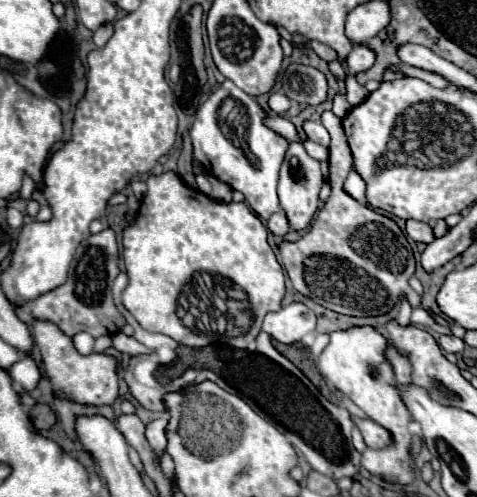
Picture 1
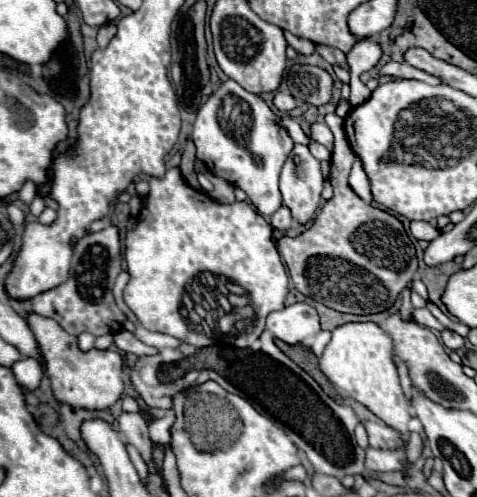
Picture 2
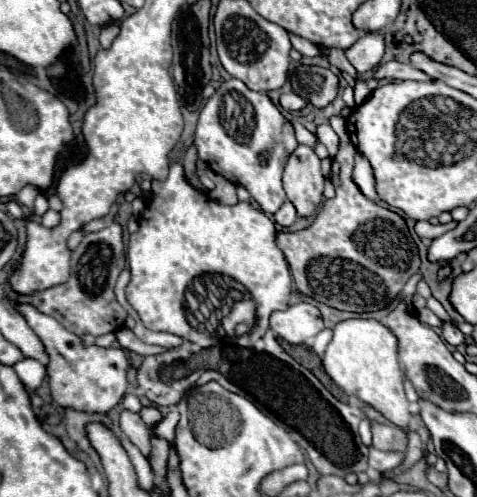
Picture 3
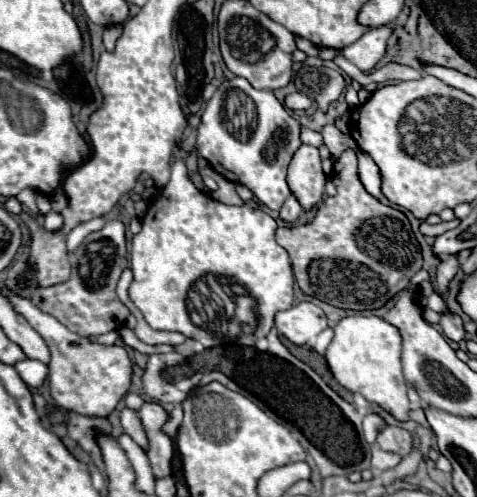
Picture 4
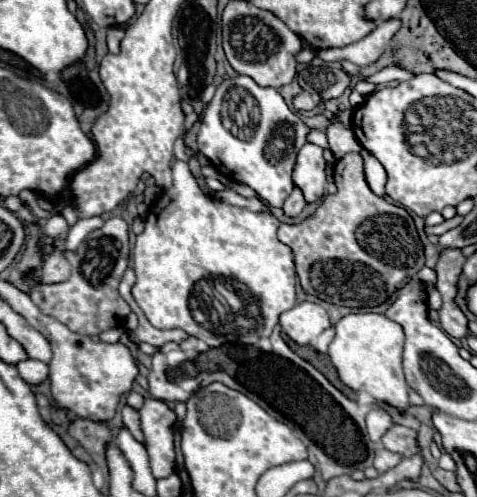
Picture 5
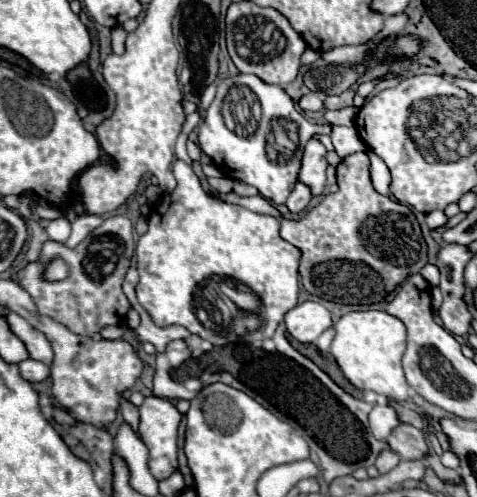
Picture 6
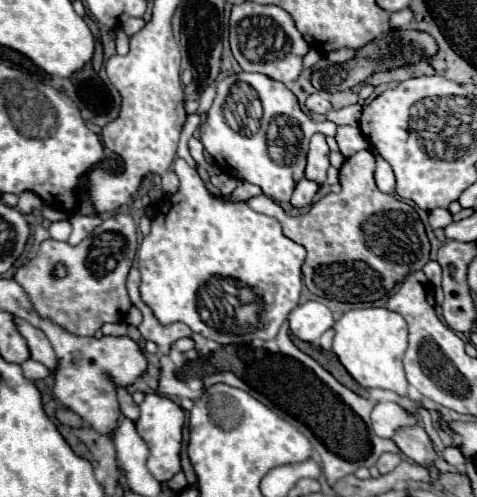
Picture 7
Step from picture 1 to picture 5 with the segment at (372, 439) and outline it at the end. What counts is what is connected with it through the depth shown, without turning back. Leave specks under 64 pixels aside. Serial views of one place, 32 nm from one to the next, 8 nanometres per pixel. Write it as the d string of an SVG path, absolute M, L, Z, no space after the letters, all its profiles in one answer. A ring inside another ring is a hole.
M390 426L388 432L380 438L382 448L396 452L400 456L412 456L420 450L418 442L416 442L416 432L404 426Z

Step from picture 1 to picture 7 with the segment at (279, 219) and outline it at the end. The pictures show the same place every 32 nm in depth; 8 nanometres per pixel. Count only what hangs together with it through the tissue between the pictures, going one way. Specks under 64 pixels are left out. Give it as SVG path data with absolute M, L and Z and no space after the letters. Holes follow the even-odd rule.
M300 180L300 182L296 184L296 188L294 188L292 198L290 198L292 208L304 208L304 206L308 206L308 204L312 202L316 190L318 190L318 186L316 186L314 182L310 182L310 180Z

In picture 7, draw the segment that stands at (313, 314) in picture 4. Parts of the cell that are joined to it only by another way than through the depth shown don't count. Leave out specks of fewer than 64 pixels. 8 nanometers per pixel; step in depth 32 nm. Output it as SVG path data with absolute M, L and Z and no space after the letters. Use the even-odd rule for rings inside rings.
M304 302L288 314L288 324L290 324L290 332L296 338L314 344L328 328L332 328L334 318L324 304Z

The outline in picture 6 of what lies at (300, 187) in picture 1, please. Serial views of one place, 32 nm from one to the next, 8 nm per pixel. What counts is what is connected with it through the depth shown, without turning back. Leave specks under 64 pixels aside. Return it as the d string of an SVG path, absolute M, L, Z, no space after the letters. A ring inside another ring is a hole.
M310 140L302 150L302 164L298 170L298 182L302 182L304 186L310 188L312 198L320 196L326 188L328 162L324 156L326 156L326 148L316 140Z

